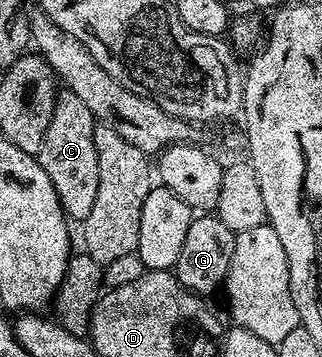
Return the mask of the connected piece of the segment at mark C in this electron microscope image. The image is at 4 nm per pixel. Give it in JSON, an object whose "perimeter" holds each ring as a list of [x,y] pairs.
{"perimeter":[[[58,92],[51,123],[47,123],[47,135],[43,135],[43,147],[39,147],[35,155],[43,171],[47,171],[47,179],[55,185],[55,195],[59,195],[66,217],[73,223],[84,223],[87,215],[91,215],[95,194],[99,192],[99,155],[95,155],[94,124],[90,109],[79,95]]]}

